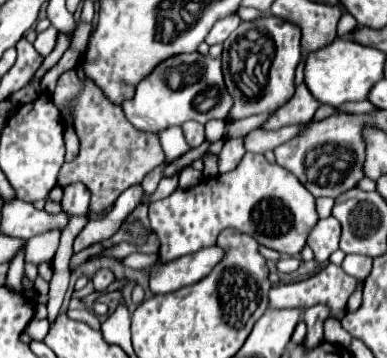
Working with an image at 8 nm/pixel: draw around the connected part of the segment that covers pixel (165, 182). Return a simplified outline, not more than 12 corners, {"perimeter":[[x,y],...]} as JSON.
{"perimeter":[[178,175],[164,177],[144,205],[168,197],[178,187]]}

